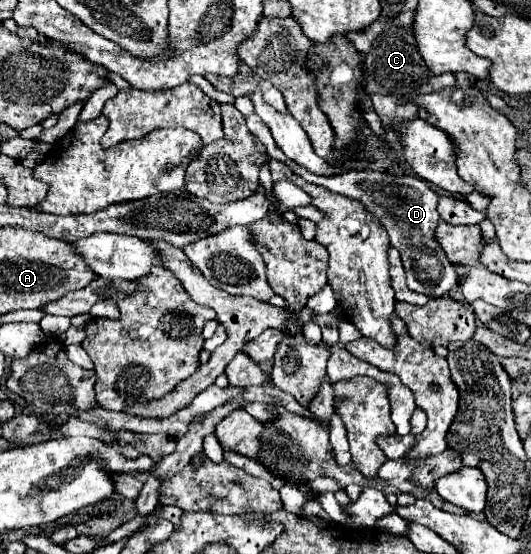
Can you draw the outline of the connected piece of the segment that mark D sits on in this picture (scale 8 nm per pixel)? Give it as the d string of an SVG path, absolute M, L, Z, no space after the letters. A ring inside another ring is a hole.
M256 114L245 116L245 120L249 131L265 145L270 158L287 163L297 175L301 175L309 183L323 185L323 187L331 189L333 193L361 201L383 223L391 245L397 247L403 255L403 265L407 271L407 287L411 291L423 293L433 299L433 297L443 297L457 283L459 277L457 277L455 267L449 263L449 259L441 251L439 243L433 239L433 231L439 221L439 213L437 213L439 195L435 191L431 191L431 187L425 181L421 181L413 175L391 175L391 173L379 173L379 171L351 171L351 173L333 175L333 177L313 175L311 171L305 171L305 167L295 165L285 156L276 145L267 125ZM401 239L407 241L407 247L401 245Z

